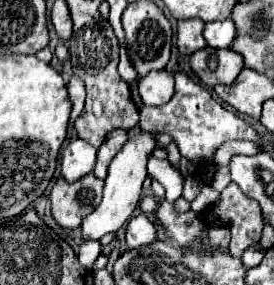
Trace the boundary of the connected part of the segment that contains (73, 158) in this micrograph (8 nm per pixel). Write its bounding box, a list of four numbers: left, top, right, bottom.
[62,140,96,182]

